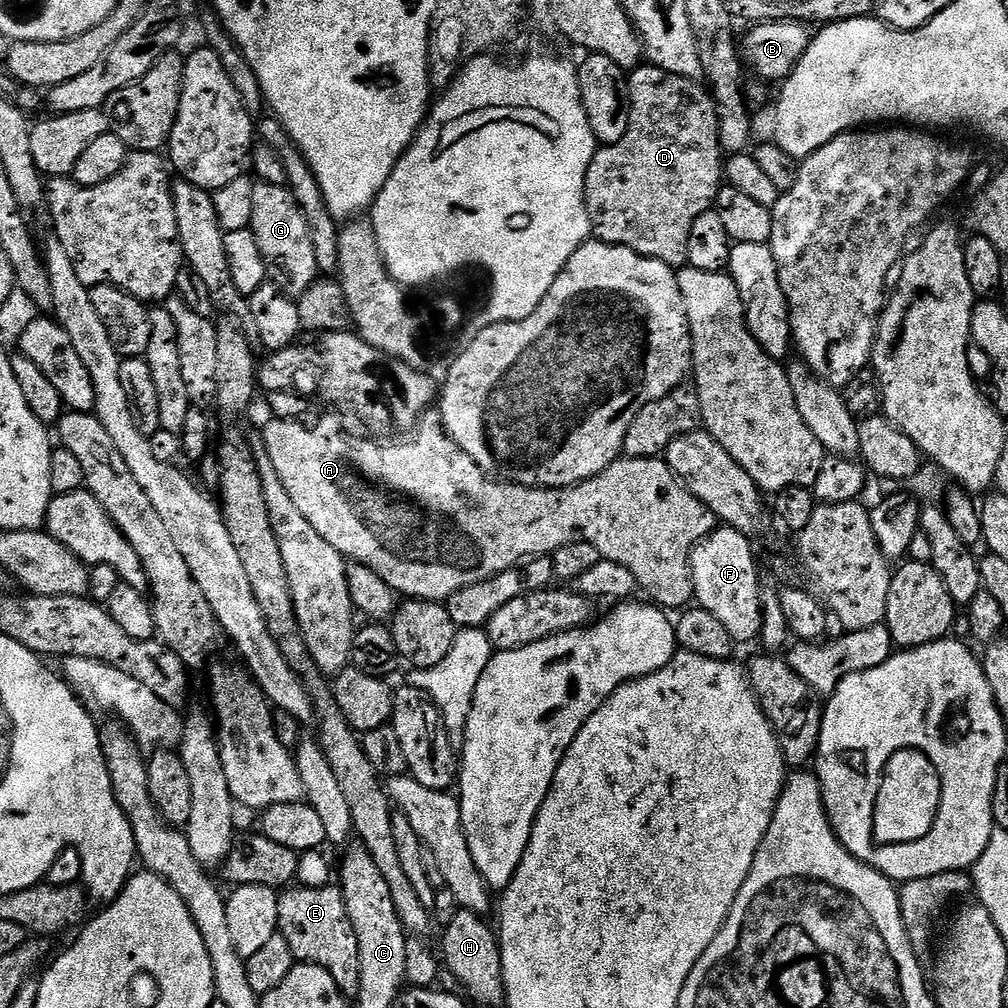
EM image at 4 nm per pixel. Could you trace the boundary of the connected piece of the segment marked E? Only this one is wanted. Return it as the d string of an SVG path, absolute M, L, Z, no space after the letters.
M289 886L283 889L278 895L278 932L290 942L290 950L299 963L322 966L322 970L338 982L345 996L355 998L359 994L358 934L354 934L344 893L339 887Z

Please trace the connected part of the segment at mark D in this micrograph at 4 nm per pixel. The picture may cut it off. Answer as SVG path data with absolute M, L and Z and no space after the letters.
M651 66L631 69L628 76L628 95L630 97L628 105L630 122L626 126L626 134L622 134L622 142L597 147L594 158L590 162L590 170L586 170L584 201L592 223L592 236L601 240L603 244L624 244L640 256L649 256L658 262L666 262L666 266L679 270L688 263L688 239L690 238L690 226L694 226L694 218L713 209L722 187L725 161L722 159L720 147L720 116L716 113L716 102L712 99L711 91L703 83Z

